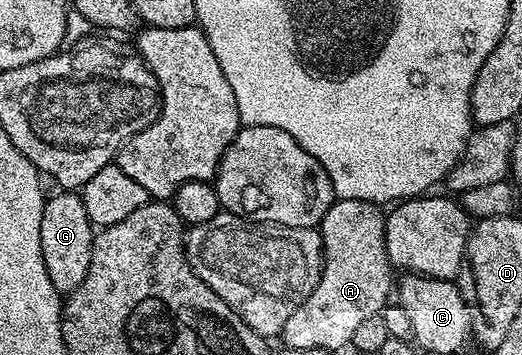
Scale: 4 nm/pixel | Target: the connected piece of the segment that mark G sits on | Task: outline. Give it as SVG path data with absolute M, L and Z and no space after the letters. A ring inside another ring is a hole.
M72 190L57 191L57 196L49 195L42 210L42 258L46 262L46 274L54 282L54 290L61 294L71 294L82 286L86 270L90 270L90 254L94 239L94 225L86 214L83 195Z

